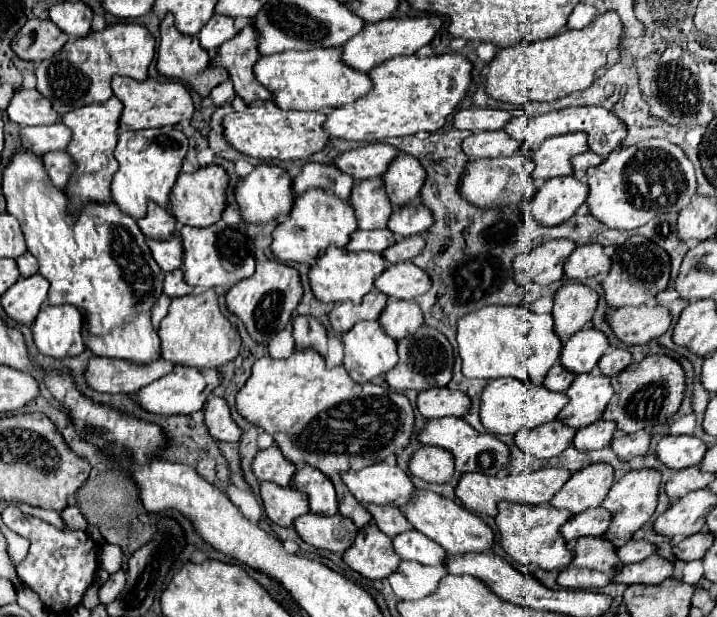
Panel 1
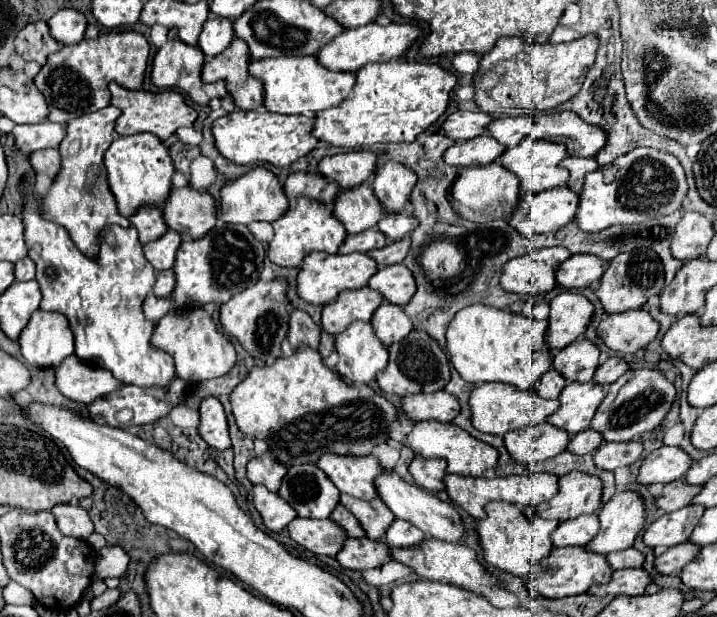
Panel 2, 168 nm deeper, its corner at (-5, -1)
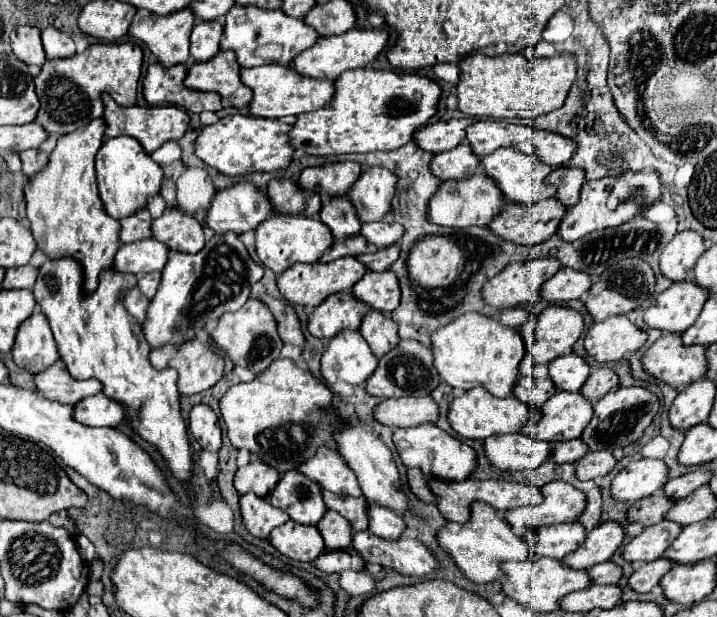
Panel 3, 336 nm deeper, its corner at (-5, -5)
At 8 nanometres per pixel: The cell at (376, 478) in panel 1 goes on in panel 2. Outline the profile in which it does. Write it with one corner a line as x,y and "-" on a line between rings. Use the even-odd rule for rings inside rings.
325,454
317,466
329,476
339,492
355,496
359,500
375,500
375,478
383,472
383,466
375,456
337,456

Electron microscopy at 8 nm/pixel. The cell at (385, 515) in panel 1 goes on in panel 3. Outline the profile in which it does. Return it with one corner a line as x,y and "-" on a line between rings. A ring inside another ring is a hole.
323,490
323,502
329,510
339,512
345,520
349,520
353,532
367,528
367,516
365,516
365,498
351,498
351,496
333,496
333,492

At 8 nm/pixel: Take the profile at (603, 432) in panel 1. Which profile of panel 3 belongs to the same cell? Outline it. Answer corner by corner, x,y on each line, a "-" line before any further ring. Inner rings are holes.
567,440
567,442
557,442
553,444
553,450
551,450
551,460
557,462
557,464
573,464
577,462
581,456
587,454
587,448
585,444
581,444
581,440

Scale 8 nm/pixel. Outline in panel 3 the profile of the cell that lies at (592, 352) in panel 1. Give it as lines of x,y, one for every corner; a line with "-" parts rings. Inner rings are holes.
577,354
559,356
549,364
549,378
553,380
557,390
567,392
579,392
579,388
585,384
589,376
587,362

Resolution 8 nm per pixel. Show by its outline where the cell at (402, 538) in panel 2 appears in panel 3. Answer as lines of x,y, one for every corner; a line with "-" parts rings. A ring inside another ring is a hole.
367,502
367,516
369,516
369,532
381,538
397,540
405,530
405,522
401,516
375,502

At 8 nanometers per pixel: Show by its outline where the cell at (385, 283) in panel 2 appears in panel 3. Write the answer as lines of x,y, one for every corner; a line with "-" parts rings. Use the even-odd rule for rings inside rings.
391,270
365,272
365,276
353,286
351,292
357,300
365,300
367,306
385,314
391,314
401,300
399,282

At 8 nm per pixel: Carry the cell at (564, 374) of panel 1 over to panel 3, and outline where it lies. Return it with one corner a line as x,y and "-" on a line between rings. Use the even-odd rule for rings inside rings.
520,376
515,382
513,396
527,404
529,408
541,408
549,396
555,394
555,386
549,378
533,378
531,376

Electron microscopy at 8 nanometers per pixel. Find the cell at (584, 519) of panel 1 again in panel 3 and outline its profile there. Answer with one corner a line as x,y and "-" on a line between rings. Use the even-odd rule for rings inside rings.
579,522
549,524
536,530
527,530
523,539
531,548
533,559
545,557
561,560
569,552
577,550
585,540
585,528

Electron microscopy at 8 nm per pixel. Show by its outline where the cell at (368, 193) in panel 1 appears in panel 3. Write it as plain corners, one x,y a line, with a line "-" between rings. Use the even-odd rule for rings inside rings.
347,196
331,198
321,208
321,222
329,226
335,240
349,238
359,234
361,222
357,220
357,212
353,212
353,204
349,204

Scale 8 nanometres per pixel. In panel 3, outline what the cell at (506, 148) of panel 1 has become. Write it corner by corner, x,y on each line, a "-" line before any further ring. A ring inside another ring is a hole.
461,142
453,150
435,154
429,168
431,168
431,174
441,182
463,180
479,172
479,166
481,166
479,160
481,160
479,156
473,156
473,152
469,152
469,144

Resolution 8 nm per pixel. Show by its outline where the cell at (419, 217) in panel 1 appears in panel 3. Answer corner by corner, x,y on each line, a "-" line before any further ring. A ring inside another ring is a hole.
385,220
369,222
369,224
363,224
363,228
361,228
361,236
369,244
375,244
377,248
385,248
385,246
397,244
401,240
403,232
405,230
401,228
401,224
397,224
397,222
385,222

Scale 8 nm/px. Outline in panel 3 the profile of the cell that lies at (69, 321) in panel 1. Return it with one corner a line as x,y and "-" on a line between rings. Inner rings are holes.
41,312
31,314
19,326
15,344
11,348
11,356
19,368
29,370
31,374
41,372
59,360
57,348
53,344
49,320

